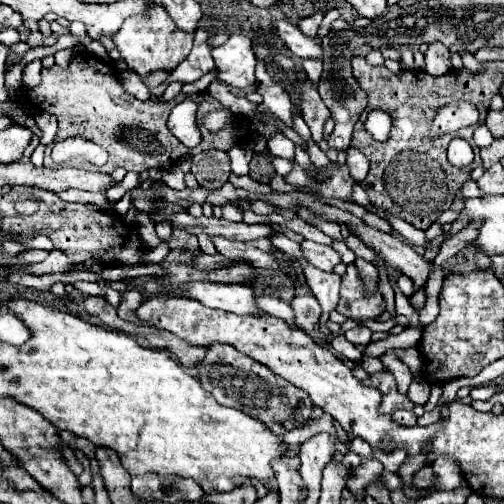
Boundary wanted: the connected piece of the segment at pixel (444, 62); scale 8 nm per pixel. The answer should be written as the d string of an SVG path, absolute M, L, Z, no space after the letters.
M432 43L428 45L428 51L426 51L426 73L430 75L444 75L452 69L450 65L450 53L448 49L444 49L442 43Z

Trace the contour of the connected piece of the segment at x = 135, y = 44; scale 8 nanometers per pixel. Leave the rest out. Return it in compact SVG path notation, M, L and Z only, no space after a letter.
M154 1L148 3L146 13L128 17L124 21L122 29L112 35L112 41L116 43L116 49L120 51L128 69L132 69L140 75L146 75L156 69L172 71L184 57L188 57L188 53L192 49L192 35L176 29L174 21L168 17L164 5L154 3Z

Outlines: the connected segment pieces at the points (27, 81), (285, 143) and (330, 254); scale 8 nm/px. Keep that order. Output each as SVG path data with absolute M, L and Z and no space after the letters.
M35 60L24 68L22 77L22 87L27 89L35 87L41 81L41 60Z
M272 133L266 137L268 141L268 151L276 157L284 157L284 159L294 159L294 143L284 137L282 133Z
M302 241L302 253L308 263L322 271L332 271L342 261L340 253L336 253L330 245L318 245L312 241Z

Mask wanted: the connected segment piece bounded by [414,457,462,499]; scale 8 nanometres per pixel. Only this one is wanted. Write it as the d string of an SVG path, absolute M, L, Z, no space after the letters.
M438 457L438 461L432 463L432 469L434 469L434 485L430 489L416 489L414 499L422 499L438 491L456 491L460 487L462 477L460 469L456 469L456 461L448 461L448 457Z

